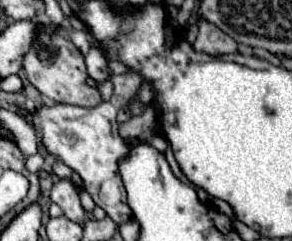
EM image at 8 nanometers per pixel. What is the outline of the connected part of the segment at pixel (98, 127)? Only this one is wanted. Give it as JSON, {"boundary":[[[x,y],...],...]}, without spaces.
{"boundary":[[[124,77],[116,81],[116,93],[110,97],[110,101],[102,101],[98,107],[94,109],[84,109],[84,107],[76,107],[76,105],[66,105],[66,103],[56,103],[56,105],[42,105],[34,111],[28,109],[18,109],[18,115],[26,119],[28,125],[32,127],[40,127],[42,133],[42,145],[58,159],[62,159],[70,169],[74,169],[84,183],[84,189],[92,195],[94,203],[98,207],[102,207],[116,225],[132,221],[132,213],[130,207],[124,203],[116,203],[116,205],[108,205],[106,201],[100,199],[100,187],[104,181],[114,181],[120,191],[122,191],[122,181],[120,181],[120,173],[118,173],[118,159],[124,157],[128,153],[128,145],[124,143],[124,139],[118,135],[118,121],[116,115],[118,111],[128,103],[128,99],[136,93],[136,89],[140,87],[140,81],[136,81],[138,77]]]}

